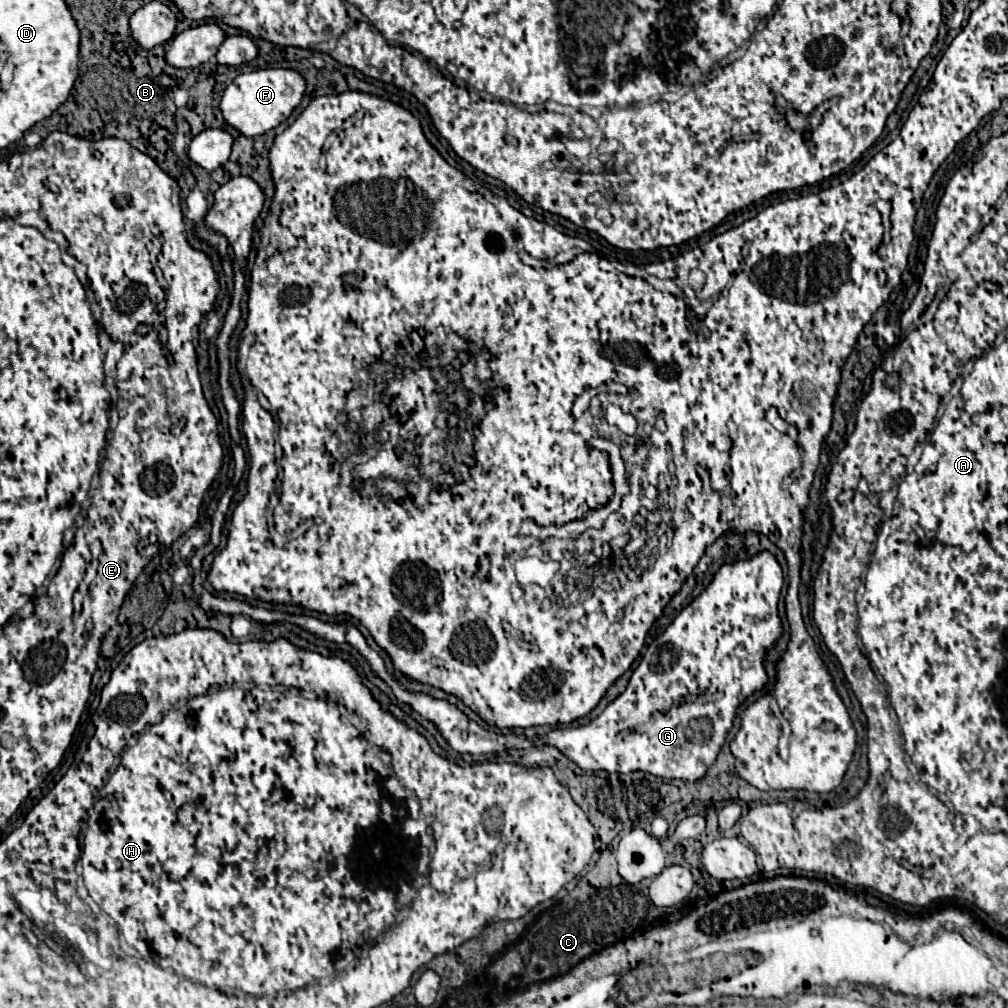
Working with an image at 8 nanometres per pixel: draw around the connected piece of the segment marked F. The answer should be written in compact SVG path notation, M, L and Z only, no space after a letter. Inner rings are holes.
M255 70L251 74L239 74L225 90L221 100L221 112L225 122L237 128L243 136L259 136L285 122L291 112L301 104L305 94L305 78L295 70Z

